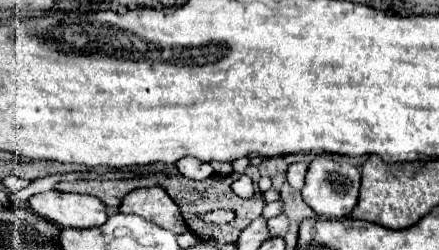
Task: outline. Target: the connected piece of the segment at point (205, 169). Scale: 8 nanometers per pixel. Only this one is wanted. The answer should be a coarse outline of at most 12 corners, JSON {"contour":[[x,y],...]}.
{"contour":[[181,158],[177,168],[185,178],[205,180],[211,164],[197,158]]}

